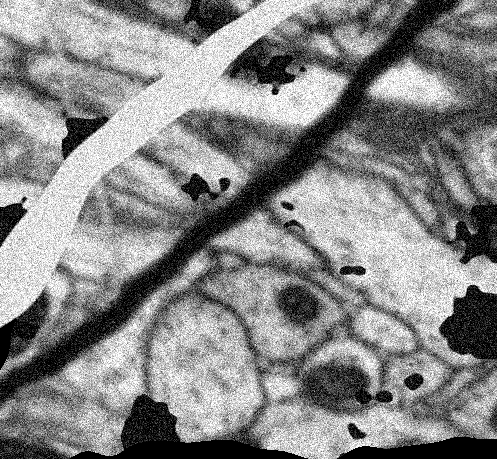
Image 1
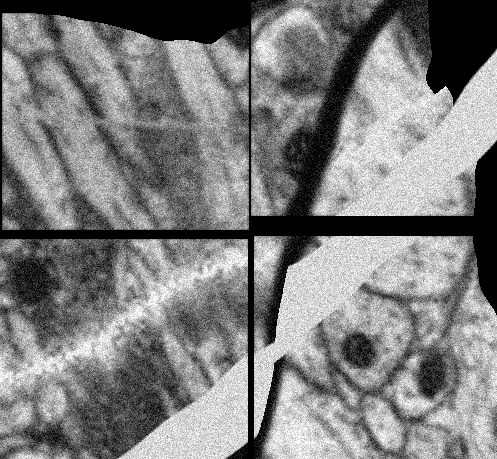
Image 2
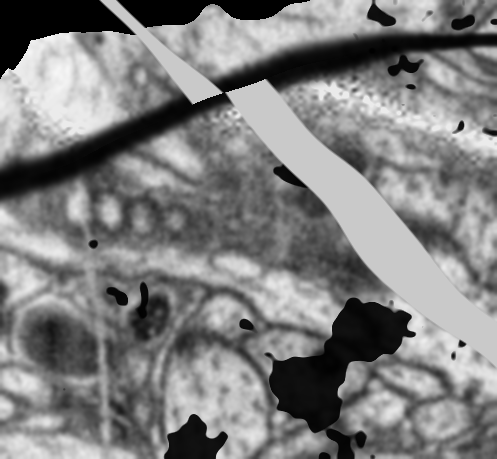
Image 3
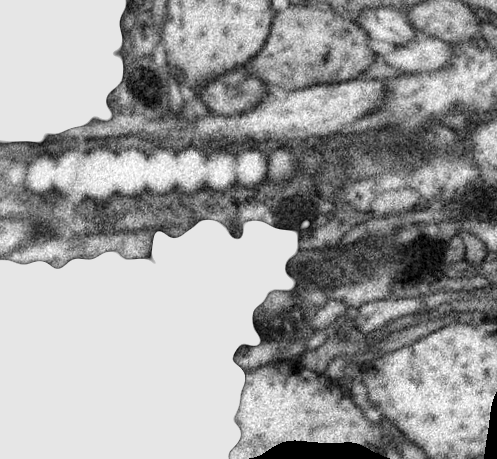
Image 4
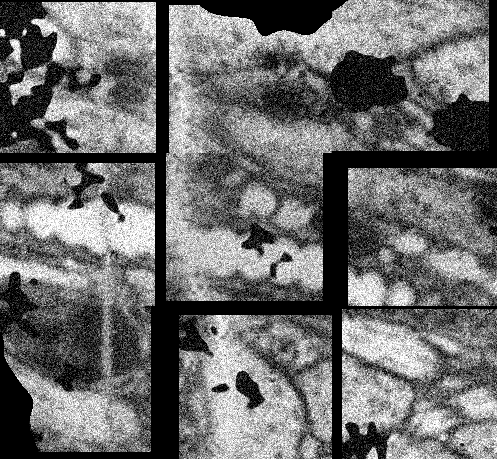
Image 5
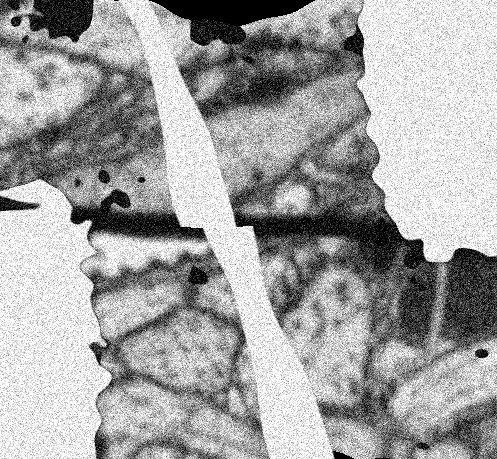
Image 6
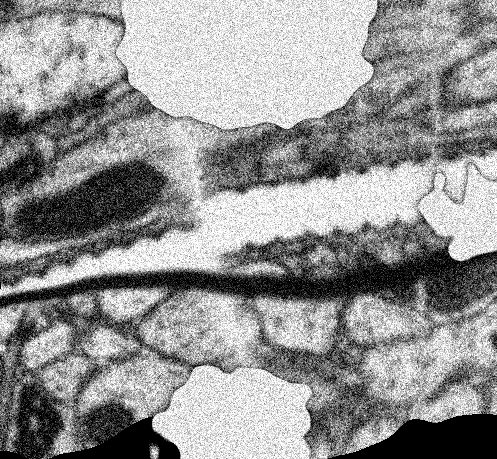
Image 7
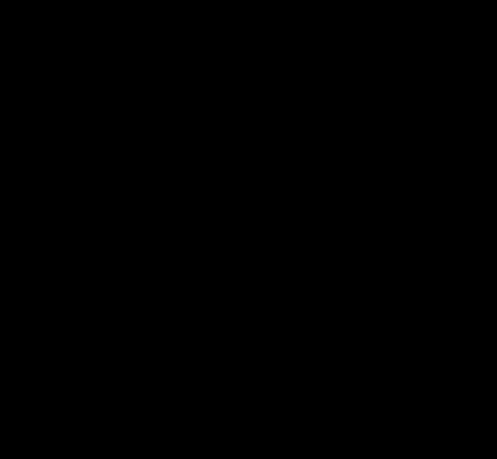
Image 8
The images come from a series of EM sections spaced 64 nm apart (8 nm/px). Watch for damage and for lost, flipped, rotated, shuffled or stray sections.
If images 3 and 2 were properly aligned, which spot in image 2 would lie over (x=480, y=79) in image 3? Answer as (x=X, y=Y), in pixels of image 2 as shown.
(x=108, y=455)

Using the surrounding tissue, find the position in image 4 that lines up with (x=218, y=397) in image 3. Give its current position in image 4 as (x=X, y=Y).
(x=221, y=17)

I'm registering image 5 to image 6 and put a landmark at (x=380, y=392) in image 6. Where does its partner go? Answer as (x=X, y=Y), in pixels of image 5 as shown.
(x=194, y=432)

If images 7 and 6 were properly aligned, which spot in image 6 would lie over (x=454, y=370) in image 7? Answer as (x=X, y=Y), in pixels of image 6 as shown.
(x=456, y=402)

